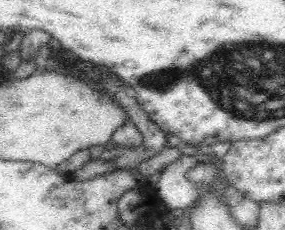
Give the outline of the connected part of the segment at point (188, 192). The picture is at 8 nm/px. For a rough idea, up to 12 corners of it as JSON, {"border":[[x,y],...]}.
{"border":[[181,154],[160,171],[154,190],[169,214],[182,212],[200,196],[186,179],[196,166]]}

